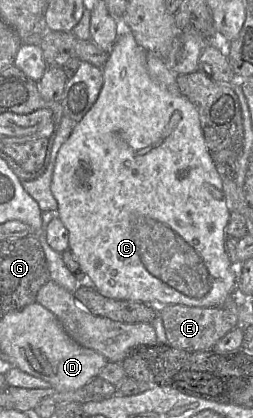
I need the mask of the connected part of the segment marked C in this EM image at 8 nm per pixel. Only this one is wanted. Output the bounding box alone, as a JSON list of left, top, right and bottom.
[51,28,237,307]

